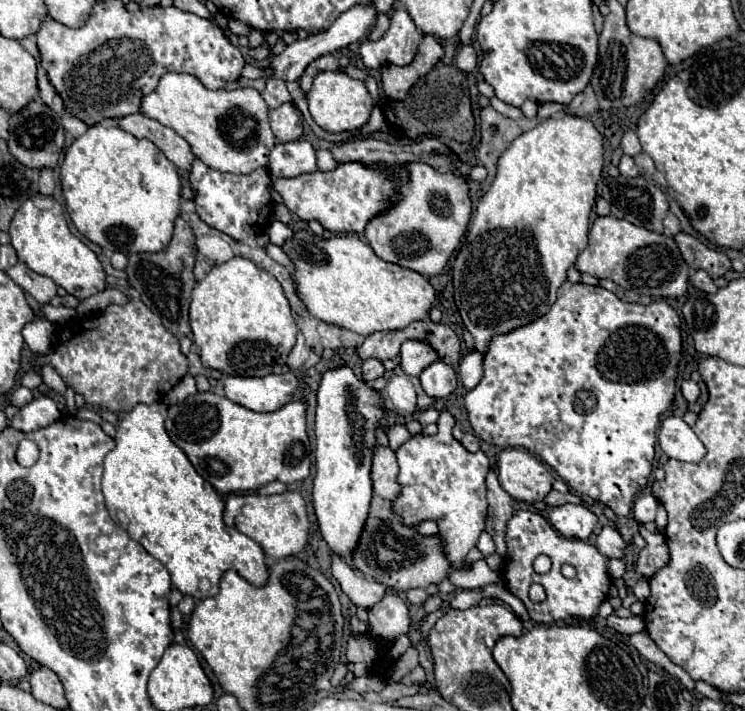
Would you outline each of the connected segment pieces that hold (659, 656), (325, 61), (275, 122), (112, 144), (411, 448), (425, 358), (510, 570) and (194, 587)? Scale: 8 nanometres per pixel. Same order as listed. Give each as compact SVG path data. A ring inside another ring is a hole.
M641 631L641 633L631 635L631 645L633 645L643 657L647 657L647 659L653 661L655 665L663 667L667 673L671 673L673 677L677 677L689 691L695 689L695 681L693 681L679 665L675 665L675 663L673 663L673 661L655 645L655 643L653 643L653 639L649 637L647 631Z
M323 55L323 57L315 59L315 61L305 69L305 73L303 73L303 77L299 79L299 83L301 83L301 87L303 87L305 91L309 91L309 89L311 89L311 81L313 81L313 77L315 77L317 73L321 73L321 71L337 71L337 67L339 67L339 63L337 63L337 57L335 57L335 55Z
M285 103L277 109L269 109L269 123L279 143L297 141L303 135L303 123L293 103Z
M99 123L89 127L87 133L75 139L65 153L61 165L61 188L75 227L99 247L121 251L125 255L155 253L167 247L173 223L179 215L181 181L175 165L149 139L137 139L119 127L103 127Z
M443 411L439 417L439 433L435 437L427 435L413 435L407 443L403 443L397 449L397 461L399 461L399 483L401 483L401 495L395 501L395 511L405 519L407 525L419 525L425 519L437 519L439 523L439 535L447 543L445 551L451 563L457 569L469 569L465 565L465 555L471 547L477 545L479 533L485 529L487 519L487 485L485 475L489 473L489 459L483 451L469 453L457 439L453 439L451 429L455 425L455 419L451 413Z
M405 341L401 345L399 361L401 361L401 369L407 375L419 375L425 367L429 367L429 363L433 363L437 359L439 357L431 349L431 345L423 343L423 341Z
M521 509L511 517L511 521L507 525L505 541L509 547L509 559L503 567L503 577L507 581L507 589L525 603L529 617L533 621L555 623L555 621L561 621L565 617L591 619L597 615L599 605L609 595L611 577L607 573L609 559L603 556L595 546L580 539L568 539L559 535L555 529L551 529L547 519L543 519L537 511L531 511L531 509ZM541 553L553 561L551 571L545 575L537 575L533 571L533 559ZM563 563L571 563L577 569L575 579L567 579L561 575ZM533 583L543 585L543 589L547 593L545 601L541 601L541 603L529 601L529 585L533 585Z
M165 403L153 405L137 405L131 413L127 413L119 425L115 435L115 449L105 457L105 473L103 473L103 495L109 509L111 519L121 525L135 541L139 541L155 559L159 559L169 575L173 585L195 599L215 596L219 591L219 582L227 569L235 569L243 579L253 585L263 585L267 581L267 563L261 547L237 531L235 527L225 527L223 509L225 503L217 495L217 491L195 471L187 455L171 441L165 431Z

